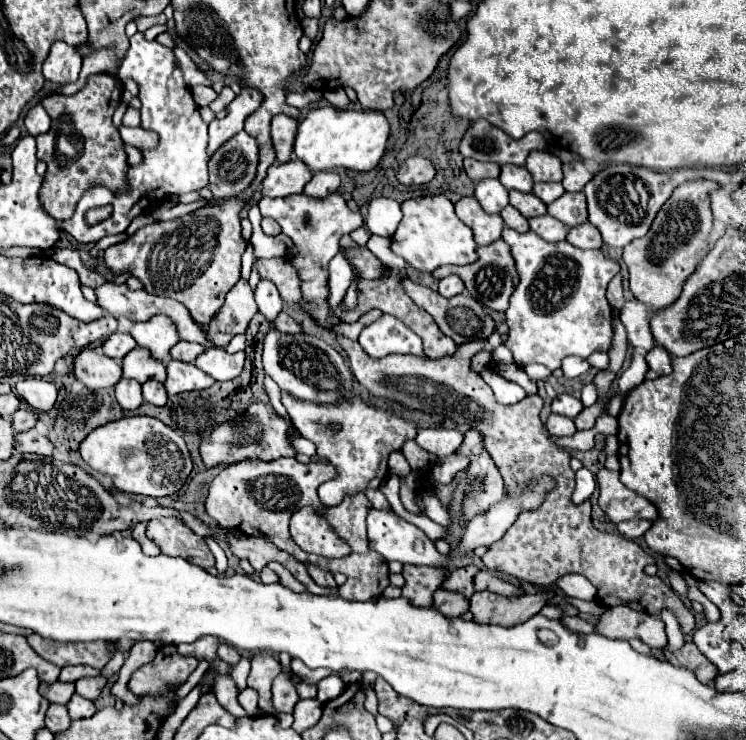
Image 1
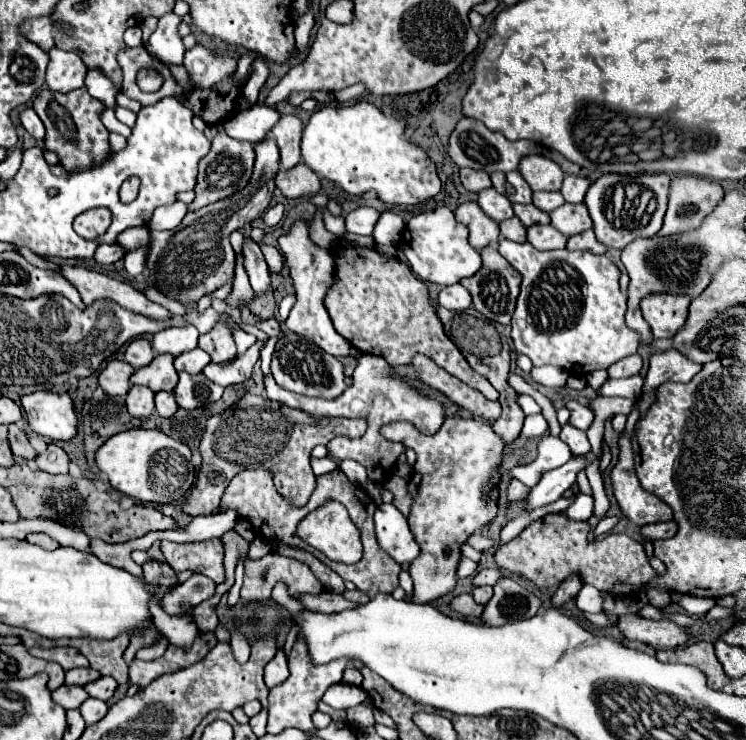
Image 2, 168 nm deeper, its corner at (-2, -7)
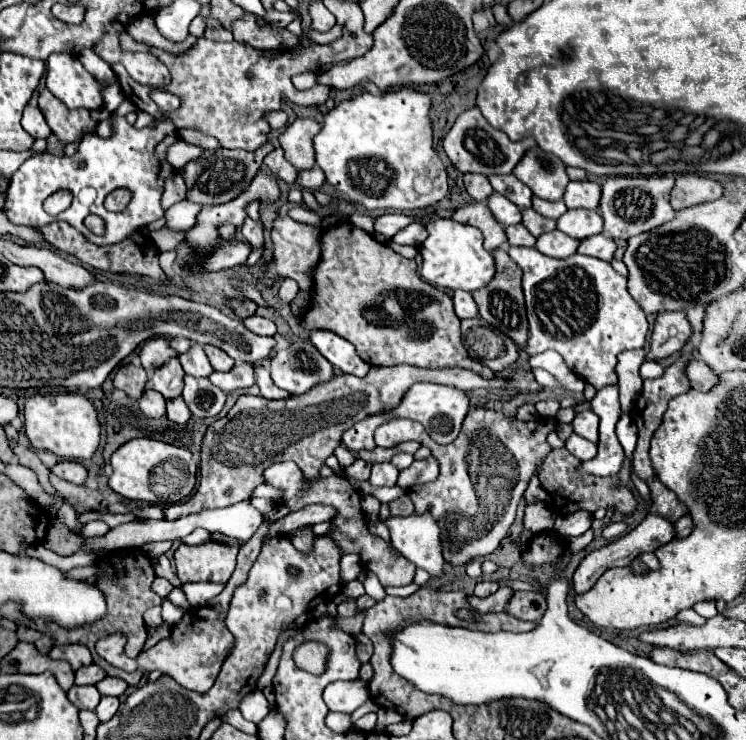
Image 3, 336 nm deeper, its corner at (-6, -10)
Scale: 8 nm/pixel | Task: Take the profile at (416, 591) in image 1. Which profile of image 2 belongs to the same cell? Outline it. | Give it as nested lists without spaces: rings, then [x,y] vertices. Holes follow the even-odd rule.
[[[451,417],[445,419],[443,427],[435,435],[423,435],[411,423],[391,423],[381,429],[381,435],[389,441],[403,441],[405,447],[411,447],[417,453],[415,461],[415,471],[409,477],[409,493],[413,495],[413,507],[409,513],[409,527],[411,533],[415,535],[421,555],[417,561],[411,563],[409,573],[415,583],[415,593],[413,601],[417,603],[433,603],[435,599],[447,595],[453,591],[457,583],[457,561],[461,557],[459,545],[473,533],[479,531],[485,523],[489,523],[495,513],[497,513],[497,465],[499,465],[499,455],[503,451],[503,441],[493,433],[491,423],[481,421],[481,419],[461,419],[461,417]]]

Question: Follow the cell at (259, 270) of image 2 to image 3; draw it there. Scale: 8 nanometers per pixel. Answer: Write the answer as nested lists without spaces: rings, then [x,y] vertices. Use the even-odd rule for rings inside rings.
[[[245,218],[245,224],[241,226],[241,232],[243,232],[245,240],[247,240],[255,250],[263,246],[263,222],[261,222],[261,220]]]

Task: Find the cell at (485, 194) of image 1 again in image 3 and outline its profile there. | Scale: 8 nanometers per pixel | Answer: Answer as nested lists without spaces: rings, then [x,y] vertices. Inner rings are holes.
[[[493,192],[487,200],[487,206],[491,208],[495,220],[503,226],[509,226],[509,224],[519,224],[521,222],[521,210],[507,198],[503,198],[503,194],[497,194]]]

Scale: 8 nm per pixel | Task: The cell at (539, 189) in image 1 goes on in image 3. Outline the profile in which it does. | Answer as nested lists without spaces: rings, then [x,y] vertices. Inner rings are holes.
[[[533,198],[533,210],[539,212],[541,216],[547,216],[547,218],[553,218],[557,220],[561,214],[567,212],[567,206],[563,200],[557,200],[557,202],[549,202],[549,200],[543,200],[543,198]]]

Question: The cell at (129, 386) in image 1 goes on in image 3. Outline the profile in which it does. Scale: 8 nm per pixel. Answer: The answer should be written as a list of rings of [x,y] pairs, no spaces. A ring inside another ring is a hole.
[[[145,390],[139,398],[139,408],[147,418],[161,418],[165,416],[165,398],[155,390]]]

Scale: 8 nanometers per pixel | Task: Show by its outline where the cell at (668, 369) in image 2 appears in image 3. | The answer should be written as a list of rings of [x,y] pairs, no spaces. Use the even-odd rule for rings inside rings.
[[[691,360],[687,364],[687,376],[689,376],[691,388],[699,392],[709,392],[719,382],[719,374],[715,374],[703,360]]]

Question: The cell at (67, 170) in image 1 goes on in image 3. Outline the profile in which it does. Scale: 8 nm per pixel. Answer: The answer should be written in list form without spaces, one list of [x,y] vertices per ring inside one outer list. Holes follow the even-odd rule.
[[[47,88],[39,94],[39,108],[53,134],[65,144],[77,142],[83,136],[83,130],[89,130],[91,134],[95,132],[97,122],[89,116],[89,110],[67,110],[67,106],[55,100],[55,96],[51,96]]]

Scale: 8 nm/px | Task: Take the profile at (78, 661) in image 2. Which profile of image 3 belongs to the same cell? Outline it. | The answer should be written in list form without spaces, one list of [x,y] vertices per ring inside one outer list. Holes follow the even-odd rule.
[[[65,644],[65,646],[55,646],[49,652],[51,658],[55,660],[67,660],[73,670],[79,670],[81,666],[89,666],[91,660],[91,652],[87,650],[87,646],[79,646],[79,644]]]

